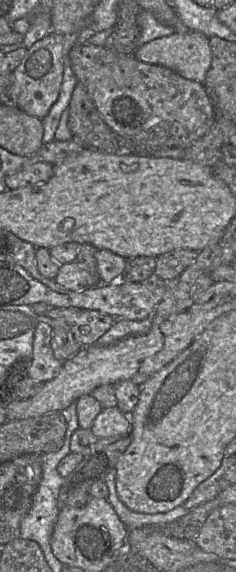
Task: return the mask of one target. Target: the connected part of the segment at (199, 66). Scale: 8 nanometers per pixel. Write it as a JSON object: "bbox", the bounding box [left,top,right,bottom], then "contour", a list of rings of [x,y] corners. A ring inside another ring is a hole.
{"bbox":[134,31,212,83],"contour":[[[174,31],[139,46],[134,56],[165,66],[186,79],[203,83],[212,61],[209,37],[197,31]]]}

